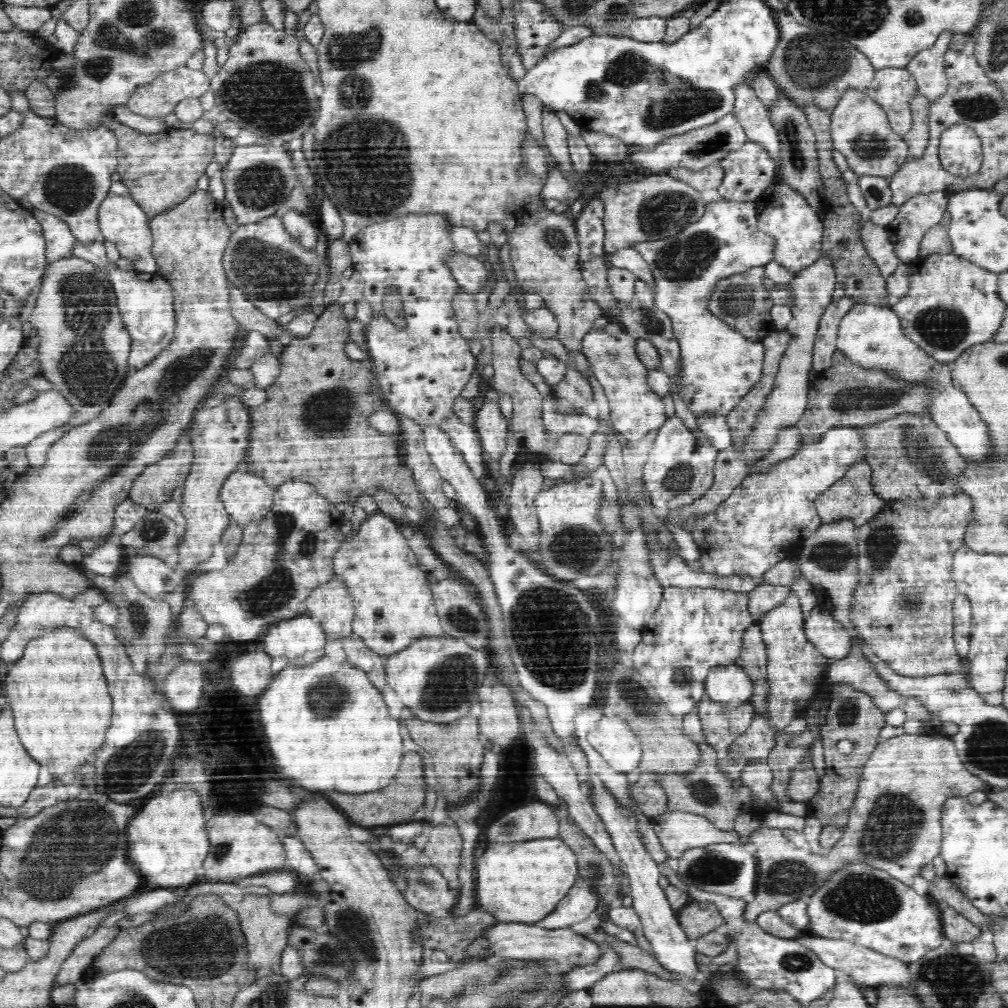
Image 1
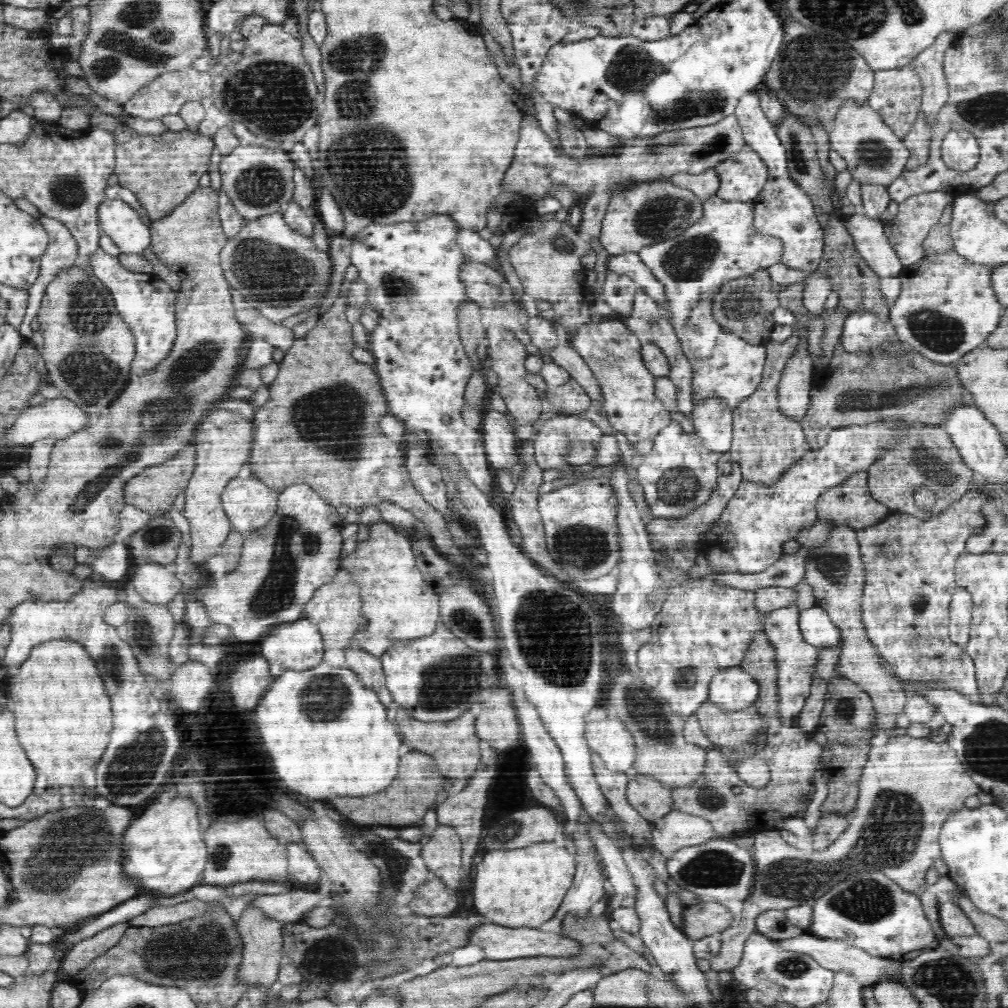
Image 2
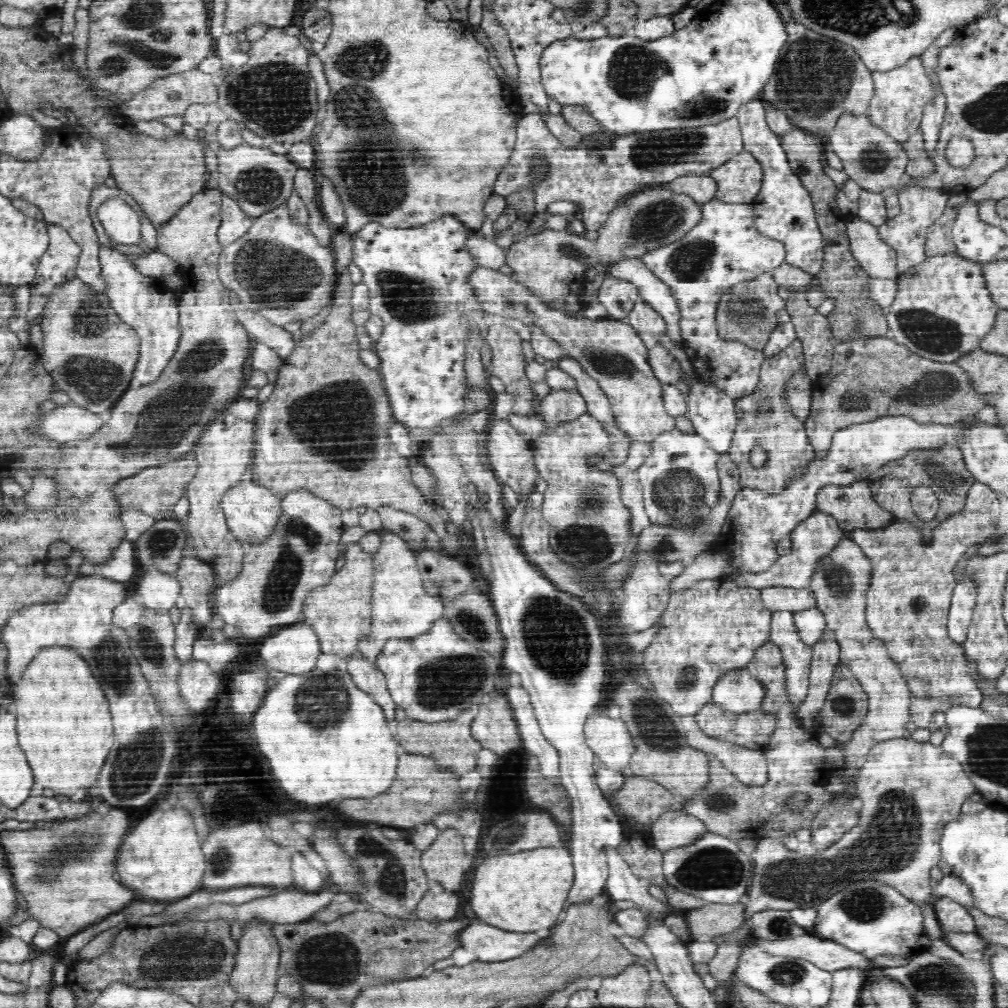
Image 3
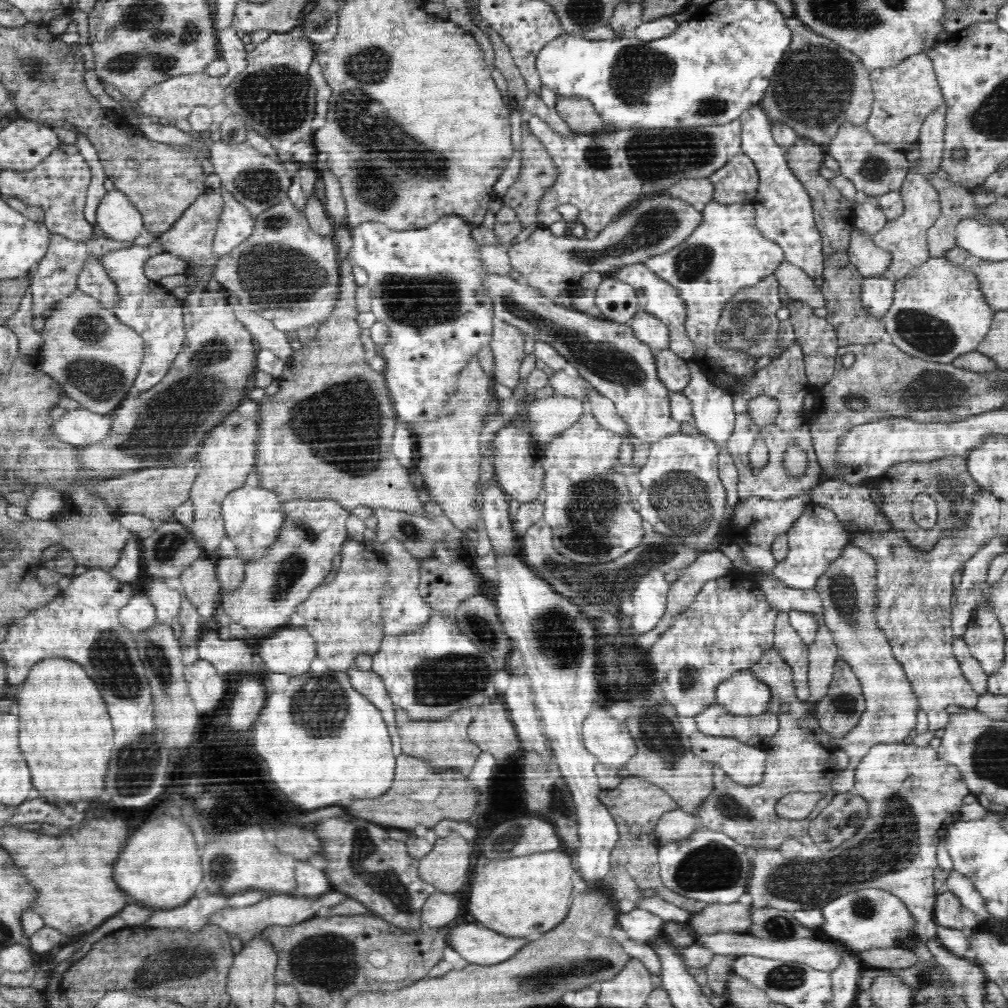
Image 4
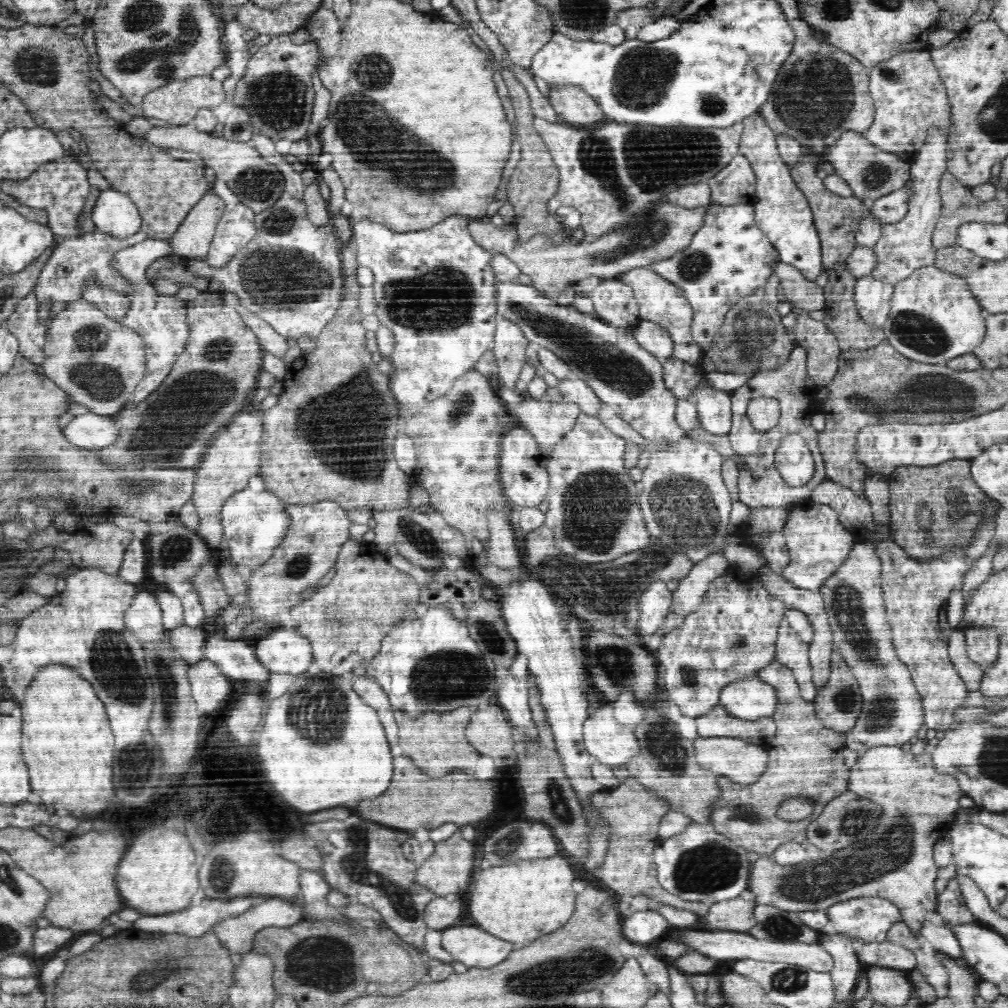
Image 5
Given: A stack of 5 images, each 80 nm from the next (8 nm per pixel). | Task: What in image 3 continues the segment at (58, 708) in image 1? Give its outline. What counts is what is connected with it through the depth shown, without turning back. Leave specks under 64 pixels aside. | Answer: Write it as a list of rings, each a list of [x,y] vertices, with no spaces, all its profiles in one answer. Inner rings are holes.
[[[44,648],[14,686],[14,704],[20,746],[34,770],[34,780],[62,796],[72,796],[78,788],[92,788],[114,746],[114,732],[108,700],[88,664],[72,648]]]

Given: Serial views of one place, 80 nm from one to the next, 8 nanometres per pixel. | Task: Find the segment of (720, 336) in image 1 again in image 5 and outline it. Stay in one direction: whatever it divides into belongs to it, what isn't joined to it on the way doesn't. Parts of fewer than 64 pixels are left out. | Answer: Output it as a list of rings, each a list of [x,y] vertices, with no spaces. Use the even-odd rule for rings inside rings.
[[[711,203],[703,226],[695,231],[690,246],[671,258],[650,264],[649,268],[683,291],[693,313],[690,326],[692,338],[702,347],[701,363],[707,363],[708,353],[713,352],[715,334],[730,306],[738,303],[743,296],[758,291],[774,275],[774,268],[780,262],[777,248],[756,225],[752,203],[732,206]]]

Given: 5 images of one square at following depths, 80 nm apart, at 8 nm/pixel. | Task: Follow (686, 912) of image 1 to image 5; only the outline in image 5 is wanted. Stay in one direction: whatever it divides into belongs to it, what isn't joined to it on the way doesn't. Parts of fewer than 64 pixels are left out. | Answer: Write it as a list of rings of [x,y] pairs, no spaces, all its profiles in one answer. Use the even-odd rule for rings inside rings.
[[[736,897],[710,905],[707,914],[699,918],[699,926],[705,930],[734,930],[748,933],[755,924],[755,900],[744,900]]]

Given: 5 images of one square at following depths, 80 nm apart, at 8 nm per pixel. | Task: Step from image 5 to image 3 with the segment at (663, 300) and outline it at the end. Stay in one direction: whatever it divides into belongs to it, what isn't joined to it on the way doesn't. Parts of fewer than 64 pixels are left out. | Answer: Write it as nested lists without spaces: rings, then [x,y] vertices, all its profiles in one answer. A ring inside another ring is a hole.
[[[622,259],[608,268],[608,275],[631,282],[639,291],[638,297],[650,305],[665,320],[666,334],[673,344],[682,347],[679,336],[679,307],[672,297],[671,289],[658,279],[641,259]]]

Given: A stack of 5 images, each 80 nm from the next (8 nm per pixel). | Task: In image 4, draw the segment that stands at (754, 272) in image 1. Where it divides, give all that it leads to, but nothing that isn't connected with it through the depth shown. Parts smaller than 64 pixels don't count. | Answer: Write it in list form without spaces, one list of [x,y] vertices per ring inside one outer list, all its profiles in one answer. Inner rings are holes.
[[[775,275],[764,278],[762,282],[754,286],[746,286],[740,290],[723,308],[718,320],[715,337],[724,350],[745,350],[746,354],[753,354],[754,358],[770,356],[778,358],[783,350],[778,345],[778,325],[780,320],[776,313],[784,308],[786,303],[780,300],[778,295],[779,282]]]

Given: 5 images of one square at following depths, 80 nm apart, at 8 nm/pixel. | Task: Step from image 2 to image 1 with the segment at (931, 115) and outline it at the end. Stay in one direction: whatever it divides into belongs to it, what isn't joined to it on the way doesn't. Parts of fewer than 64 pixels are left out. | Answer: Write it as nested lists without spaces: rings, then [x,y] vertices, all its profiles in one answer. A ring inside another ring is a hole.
[[[942,32],[930,48],[918,51],[906,66],[916,79],[917,90],[928,102],[938,99],[948,86],[943,68],[943,54],[949,49],[948,46],[954,36],[952,32]]]

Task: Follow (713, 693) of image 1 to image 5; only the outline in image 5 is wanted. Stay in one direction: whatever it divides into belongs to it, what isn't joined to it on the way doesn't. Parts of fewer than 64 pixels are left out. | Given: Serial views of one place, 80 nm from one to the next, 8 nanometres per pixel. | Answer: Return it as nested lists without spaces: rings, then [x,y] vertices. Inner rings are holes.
[[[758,676],[727,683],[719,695],[719,705],[740,719],[771,718],[775,714],[776,703],[778,697],[774,688]]]

